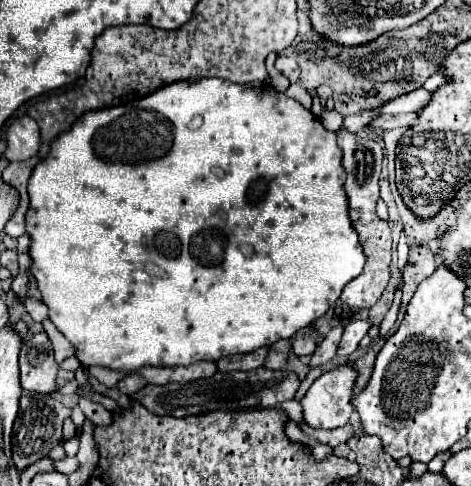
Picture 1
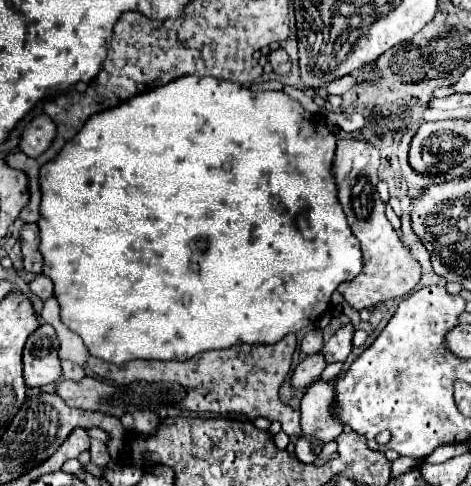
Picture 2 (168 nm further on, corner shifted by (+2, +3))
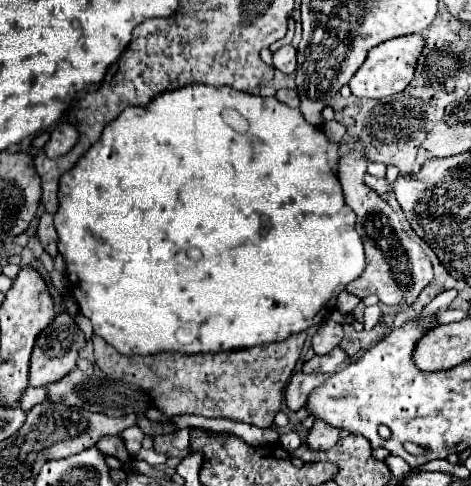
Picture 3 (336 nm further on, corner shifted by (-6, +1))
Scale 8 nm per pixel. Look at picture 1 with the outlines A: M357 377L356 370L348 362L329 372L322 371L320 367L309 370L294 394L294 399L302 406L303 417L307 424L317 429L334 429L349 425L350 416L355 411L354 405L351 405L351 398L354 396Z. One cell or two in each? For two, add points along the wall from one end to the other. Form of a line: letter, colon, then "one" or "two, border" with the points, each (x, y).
A: two, border (324, 372), (307, 388), (299, 401)

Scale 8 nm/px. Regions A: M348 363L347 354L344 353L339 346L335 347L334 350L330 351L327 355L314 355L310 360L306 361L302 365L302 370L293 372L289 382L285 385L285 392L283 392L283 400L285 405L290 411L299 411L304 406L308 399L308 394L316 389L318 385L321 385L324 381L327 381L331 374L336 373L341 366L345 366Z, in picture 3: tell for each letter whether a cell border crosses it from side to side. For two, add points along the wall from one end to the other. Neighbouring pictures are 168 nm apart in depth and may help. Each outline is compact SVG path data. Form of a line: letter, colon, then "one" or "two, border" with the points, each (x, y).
A: two, border (301, 370), (304, 372), (324, 372), (330, 374)

